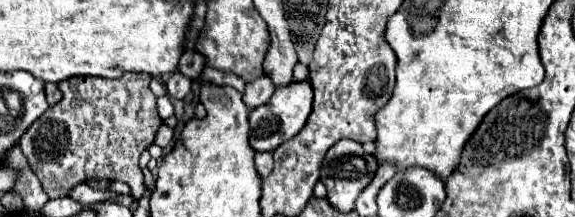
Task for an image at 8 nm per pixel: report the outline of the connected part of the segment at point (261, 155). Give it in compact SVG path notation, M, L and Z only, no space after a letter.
M258 152L256 154L256 170L262 178L266 178L272 170L272 152Z

